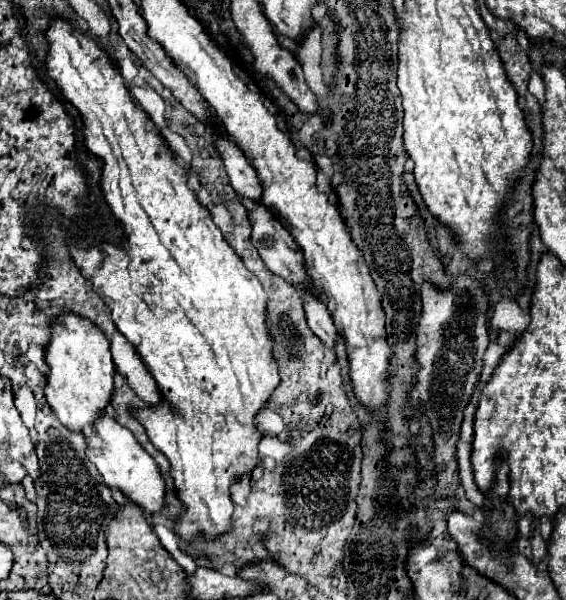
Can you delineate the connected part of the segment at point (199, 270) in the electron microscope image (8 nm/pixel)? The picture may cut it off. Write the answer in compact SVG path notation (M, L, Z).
M65 20L53 22L47 30L47 40L47 74L57 82L63 96L81 112L85 122L85 144L103 160L101 186L105 200L115 218L123 222L127 234L125 248L101 244L83 250L69 244L69 252L81 268L81 274L91 276L93 288L111 308L117 330L135 346L159 384L163 402L137 410L135 418L147 428L153 446L171 462L171 476L179 500L187 506L187 512L177 524L177 532L185 540L191 540L197 532L203 532L207 538L229 532L233 514L229 484L239 474L251 474L255 468L261 436L253 426L253 416L263 408L279 384L277 364L273 362L271 342L265 330L267 294L259 280L243 266L235 250L225 242L209 210L199 204L195 192L187 186L185 170L171 158L159 132L145 126L147 114L133 102L111 58Z

